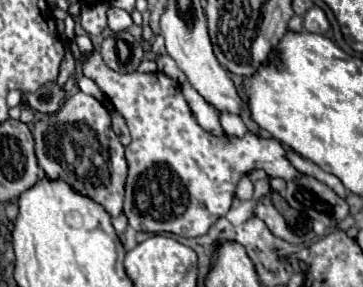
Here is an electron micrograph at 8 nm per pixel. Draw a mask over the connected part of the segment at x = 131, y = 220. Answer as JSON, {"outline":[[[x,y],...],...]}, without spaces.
{"outline":[[[88,35],[76,37],[76,45],[84,55],[84,75],[96,81],[96,85],[104,91],[104,95],[112,101],[116,111],[124,117],[132,143],[126,147],[126,161],[128,161],[128,179],[126,179],[126,197],[124,197],[124,213],[128,217],[128,225],[136,231],[146,233],[174,233],[180,237],[198,237],[204,235],[216,219],[224,217],[232,205],[236,183],[242,175],[250,173],[254,167],[264,169],[270,177],[280,177],[284,181],[296,179],[300,171],[292,167],[286,157],[286,151],[280,141],[276,139],[262,139],[252,133],[246,133],[242,139],[238,137],[214,137],[206,133],[194,119],[188,103],[182,97],[180,85],[170,79],[168,75],[156,73],[116,73],[106,67],[98,51],[94,49]]]}

